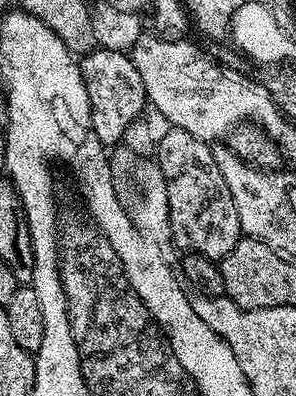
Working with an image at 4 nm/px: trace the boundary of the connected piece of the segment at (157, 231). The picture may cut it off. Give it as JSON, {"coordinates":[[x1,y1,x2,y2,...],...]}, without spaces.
{"coordinates":[[120,144,111,151,110,165,116,183,116,195,134,228,155,246,167,247,172,242,170,200,166,200,166,178,162,176,160,163,151,157,140,158,130,148]]}

